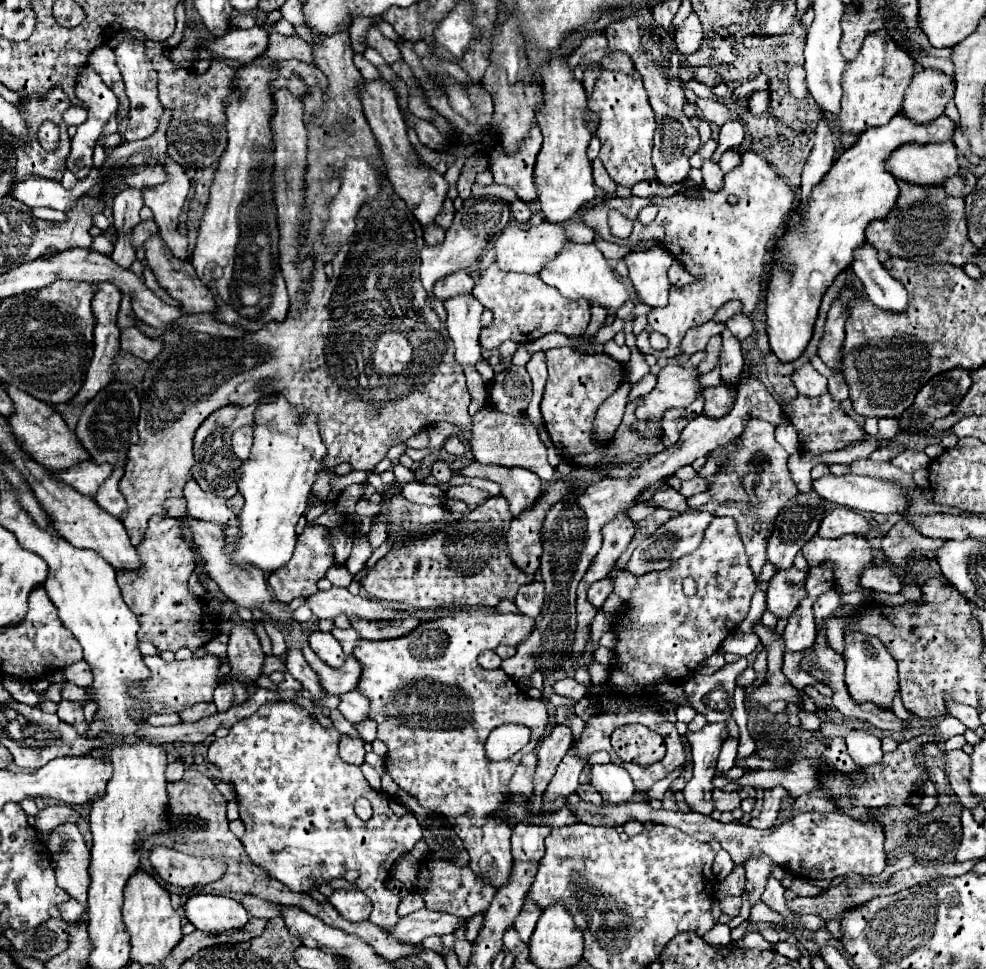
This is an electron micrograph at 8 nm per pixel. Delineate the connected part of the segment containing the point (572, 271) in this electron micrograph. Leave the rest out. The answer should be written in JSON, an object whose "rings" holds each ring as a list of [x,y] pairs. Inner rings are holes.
{"rings":[[[564,244],[564,252],[556,256],[556,260],[550,260],[538,276],[548,286],[554,286],[560,290],[560,294],[568,300],[586,298],[588,302],[598,302],[606,306],[610,312],[616,312],[626,300],[630,300],[630,288],[616,276],[616,272],[608,266],[608,260],[602,256],[602,252],[594,244]]]}

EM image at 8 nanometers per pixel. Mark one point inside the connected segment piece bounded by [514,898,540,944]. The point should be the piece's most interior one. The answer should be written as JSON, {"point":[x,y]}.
{"point":[525,923]}

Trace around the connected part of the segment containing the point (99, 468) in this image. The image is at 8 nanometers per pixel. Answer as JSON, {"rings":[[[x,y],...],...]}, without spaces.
{"rings":[[[94,460],[88,462],[80,462],[78,466],[64,470],[64,472],[56,472],[56,476],[66,482],[68,486],[76,488],[78,492],[94,498],[100,484],[112,474],[112,466],[108,464],[96,464]]]}

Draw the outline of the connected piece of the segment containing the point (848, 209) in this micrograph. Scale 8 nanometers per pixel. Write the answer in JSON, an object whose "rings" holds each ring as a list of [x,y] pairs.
{"rings":[[[898,112],[888,124],[868,128],[866,132],[862,132],[858,142],[850,150],[844,150],[840,154],[840,158],[828,170],[826,180],[820,180],[820,184],[816,184],[816,188],[812,190],[808,198],[808,208],[804,210],[806,214],[804,228],[800,228],[800,232],[792,232],[792,224],[796,222],[796,212],[792,214],[784,236],[778,238],[774,246],[774,258],[772,258],[770,278],[768,278],[768,292],[766,292],[766,332],[770,338],[772,352],[782,362],[796,360],[808,346],[812,338],[812,328],[818,316],[820,300],[826,288],[834,282],[834,278],[852,264],[854,248],[858,248],[866,240],[864,236],[866,226],[872,220],[884,218],[894,208],[898,198],[898,184],[896,184],[896,178],[892,178],[892,174],[886,172],[884,168],[886,158],[906,142],[922,142],[922,144],[944,142],[944,140],[952,140],[952,134],[954,134],[954,122],[948,120],[946,116],[932,120],[932,124],[912,124],[912,120],[908,120],[902,112]]]}

